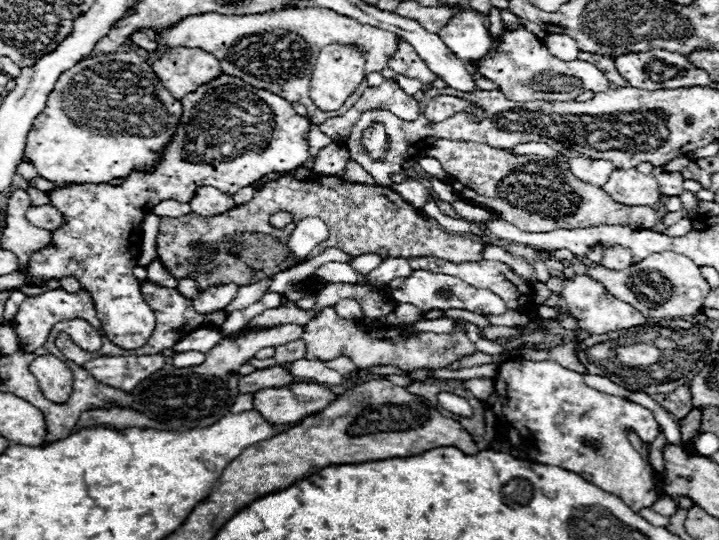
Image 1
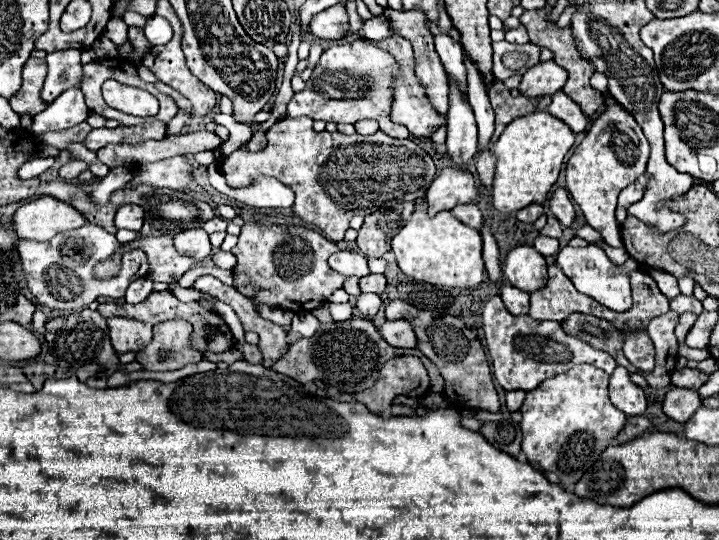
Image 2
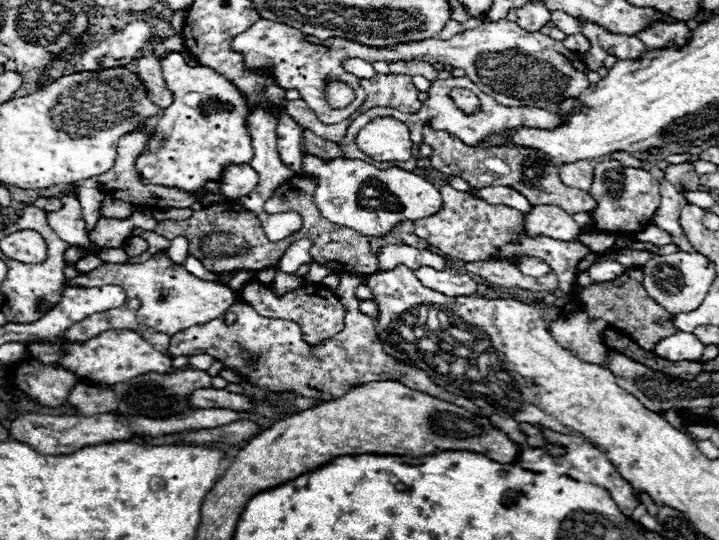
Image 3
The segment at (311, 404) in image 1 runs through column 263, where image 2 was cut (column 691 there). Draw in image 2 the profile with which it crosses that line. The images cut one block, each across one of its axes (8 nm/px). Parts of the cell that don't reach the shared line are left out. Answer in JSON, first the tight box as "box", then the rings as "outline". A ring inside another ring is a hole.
{"box":[662,386,702,422],"outline":[[[672,386],[662,400],[664,414],[676,422],[684,422],[692,418],[692,412],[696,412],[696,408],[700,406],[702,406],[702,400],[696,390],[692,392],[688,388],[678,388],[678,386]]]}

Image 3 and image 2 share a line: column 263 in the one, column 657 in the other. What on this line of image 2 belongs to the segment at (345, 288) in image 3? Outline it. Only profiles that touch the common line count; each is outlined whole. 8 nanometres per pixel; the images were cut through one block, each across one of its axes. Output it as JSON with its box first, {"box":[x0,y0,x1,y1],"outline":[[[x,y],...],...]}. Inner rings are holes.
{"box":[638,310,678,388],"outline":[[[672,310],[662,316],[652,318],[646,324],[646,334],[652,338],[656,346],[656,368],[650,374],[644,374],[644,372],[638,372],[638,374],[642,374],[648,386],[652,388],[670,386],[670,376],[678,360],[678,340],[674,336],[676,324],[678,324],[678,314]]]}

